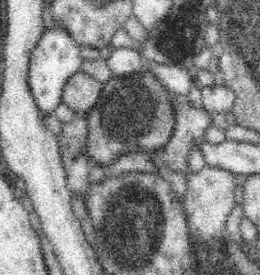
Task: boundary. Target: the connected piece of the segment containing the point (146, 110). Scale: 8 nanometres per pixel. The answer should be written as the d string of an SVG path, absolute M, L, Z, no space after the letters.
M146 68L142 73L136 75L126 75L114 77L111 75L110 81L103 85L98 104L86 115L88 131L84 147L87 158L94 163L101 165L105 171L110 165L130 152L142 150L144 152L160 152L168 143L172 130L174 130L174 108L170 102L169 95L172 94L158 81L156 75L152 75Z

